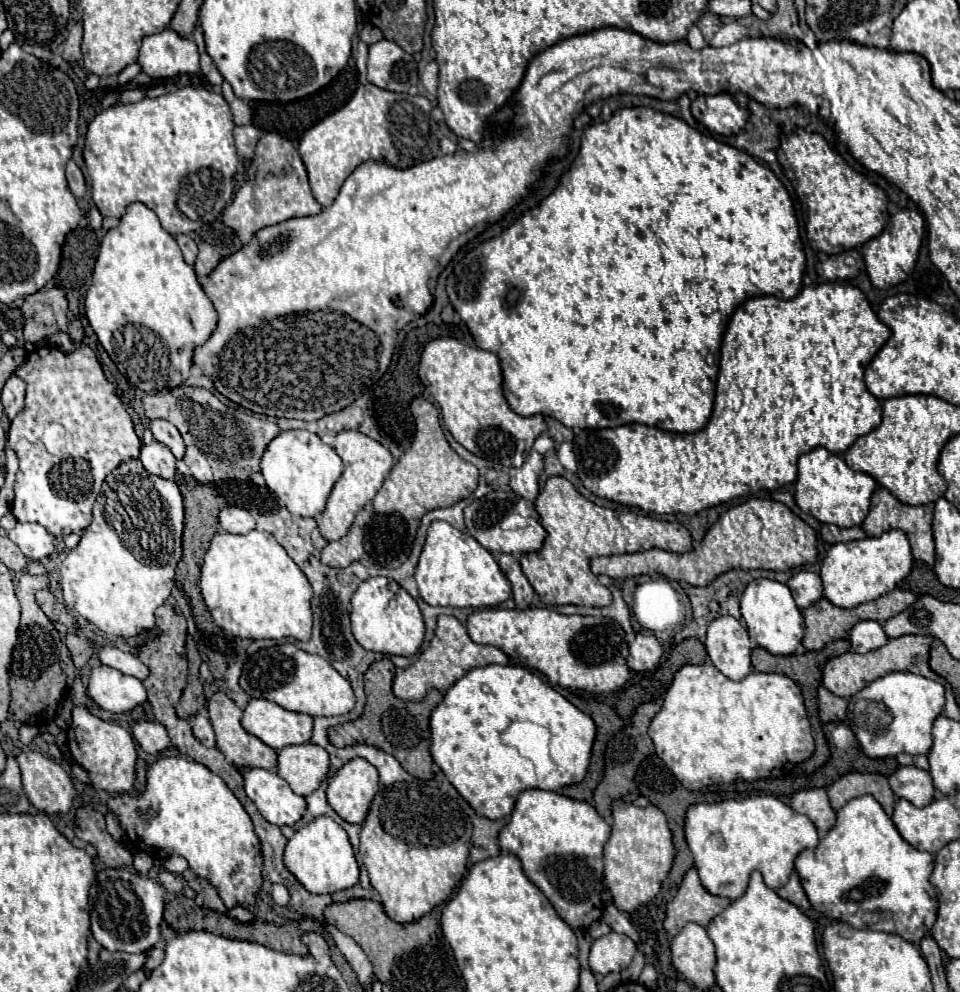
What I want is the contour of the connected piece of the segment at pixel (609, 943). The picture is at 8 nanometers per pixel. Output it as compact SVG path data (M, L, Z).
M609 933L591 945L589 953L589 967L595 973L619 973L621 969L629 967L635 955L635 943L621 933Z

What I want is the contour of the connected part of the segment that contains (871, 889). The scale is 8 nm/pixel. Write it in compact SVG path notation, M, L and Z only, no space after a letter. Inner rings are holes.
M863 795L847 801L847 805L837 811L837 825L827 833L825 839L821 839L815 849L805 849L797 857L795 869L801 877L809 903L825 917L845 921L857 929L869 927L885 933L895 933L905 941L917 945L927 933L931 933L937 919L937 891L929 883L933 863L935 861L931 853L911 847L899 835L897 827L873 795ZM865 911L873 911L873 919L863 919Z

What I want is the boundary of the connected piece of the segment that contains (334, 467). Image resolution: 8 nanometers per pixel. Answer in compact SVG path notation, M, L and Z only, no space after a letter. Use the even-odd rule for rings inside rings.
M281 431L267 447L261 459L261 473L267 487L277 499L297 517L317 517L331 495L335 481L343 473L341 457L335 449L321 443L315 433L309 431Z

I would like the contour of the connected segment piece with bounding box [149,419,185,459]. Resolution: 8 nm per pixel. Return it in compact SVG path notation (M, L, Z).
M153 419L153 421L149 423L149 429L151 429L155 441L167 445L177 459L183 459L185 445L183 445L183 439L181 439L177 427L173 427L171 423L167 423L167 421L163 421L163 419Z

